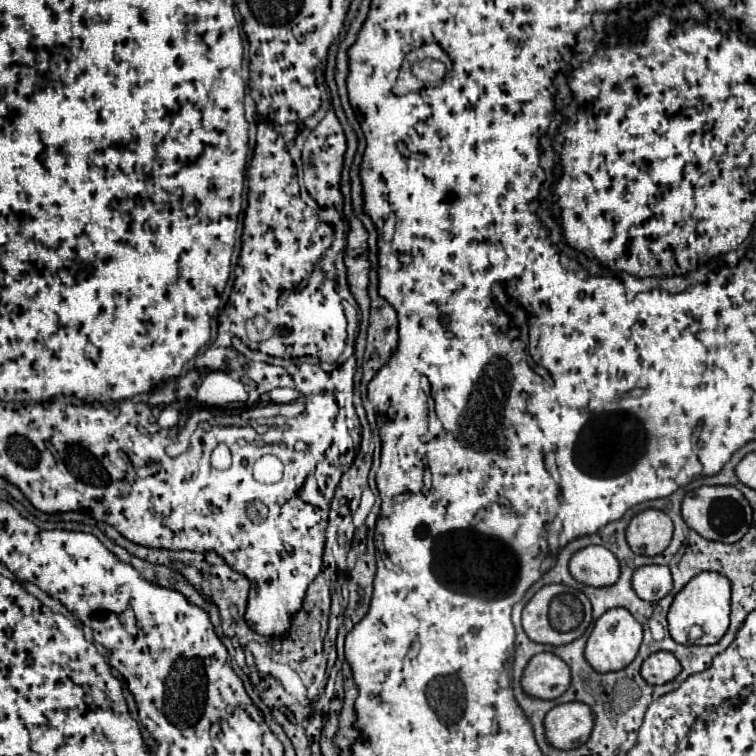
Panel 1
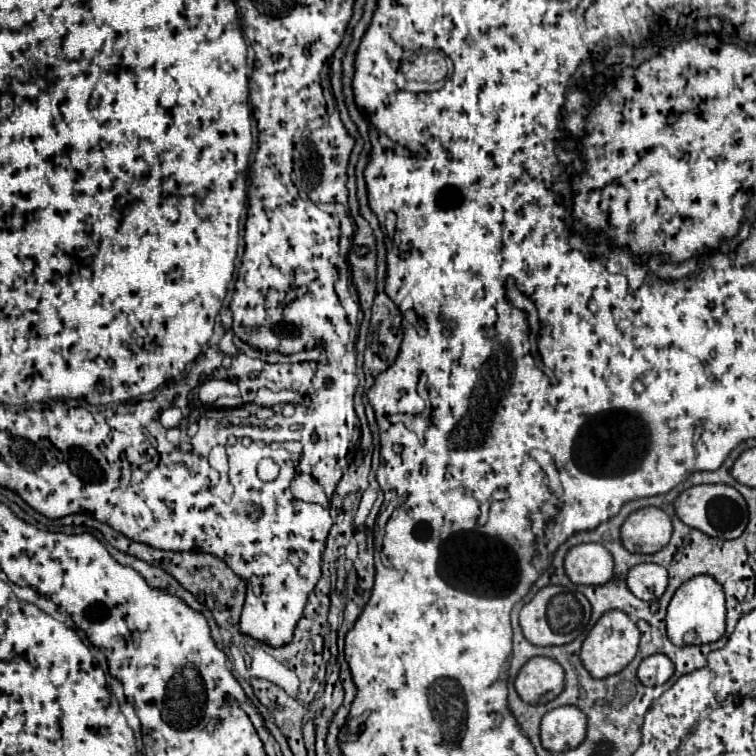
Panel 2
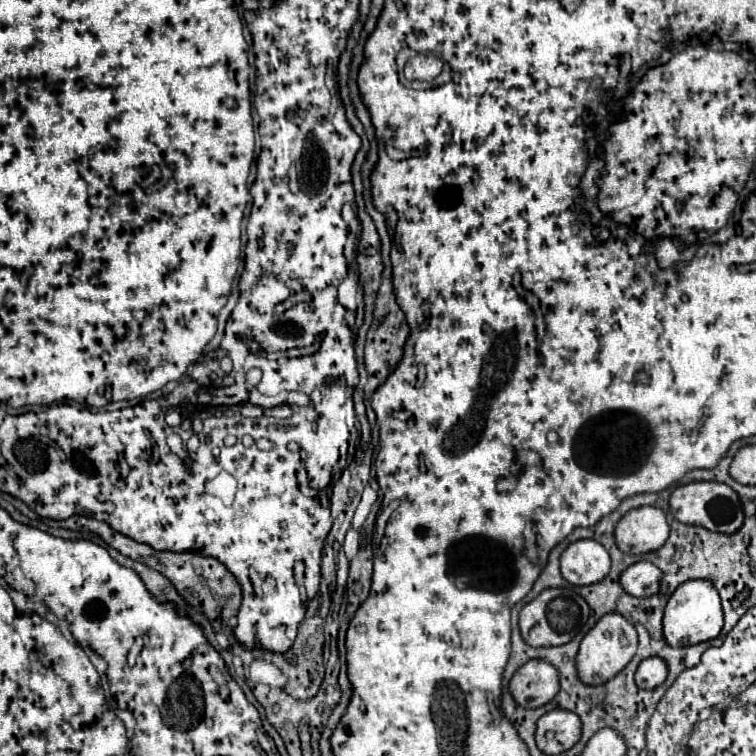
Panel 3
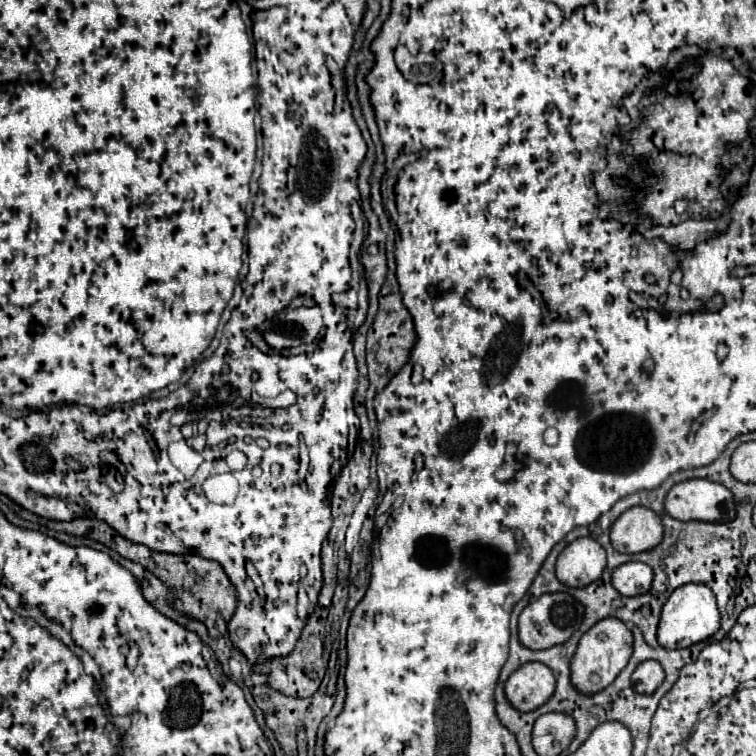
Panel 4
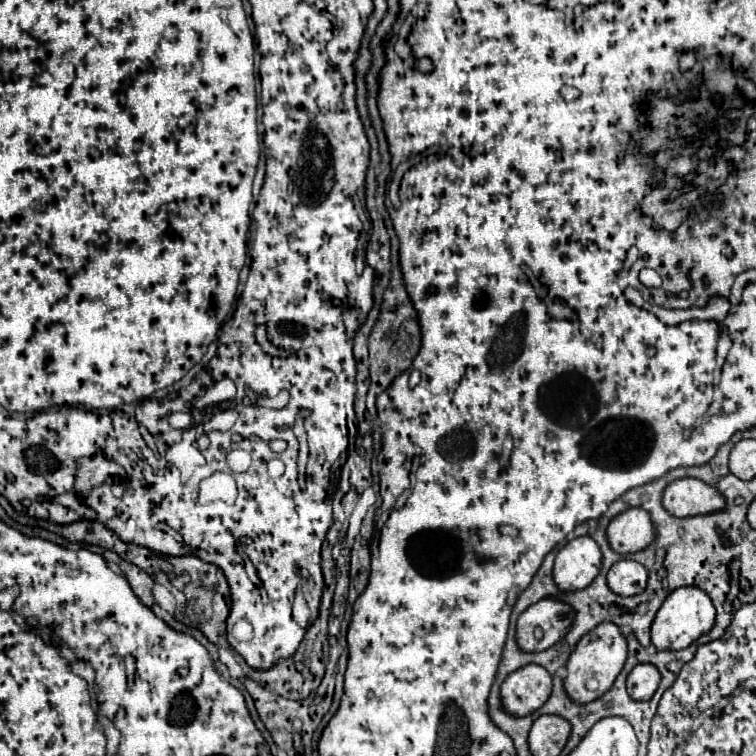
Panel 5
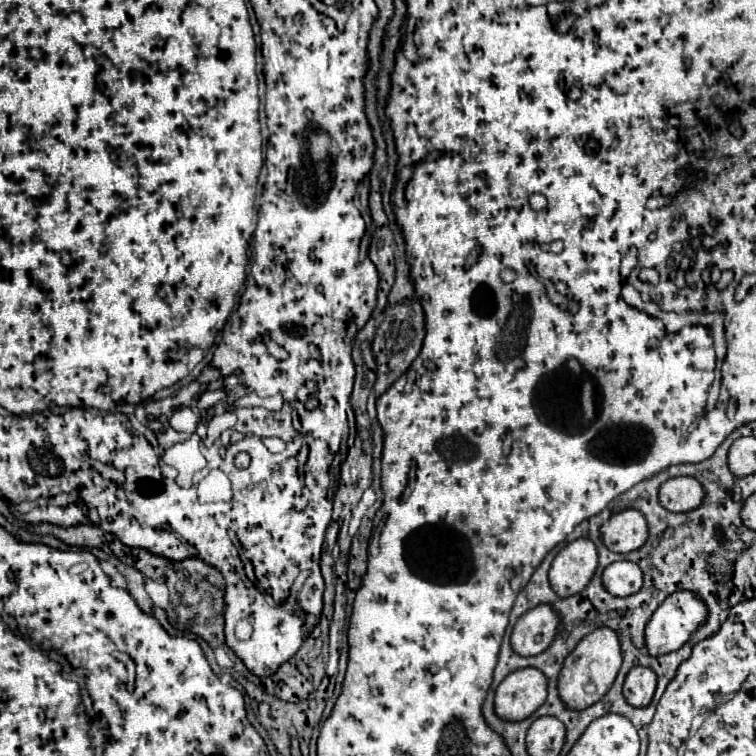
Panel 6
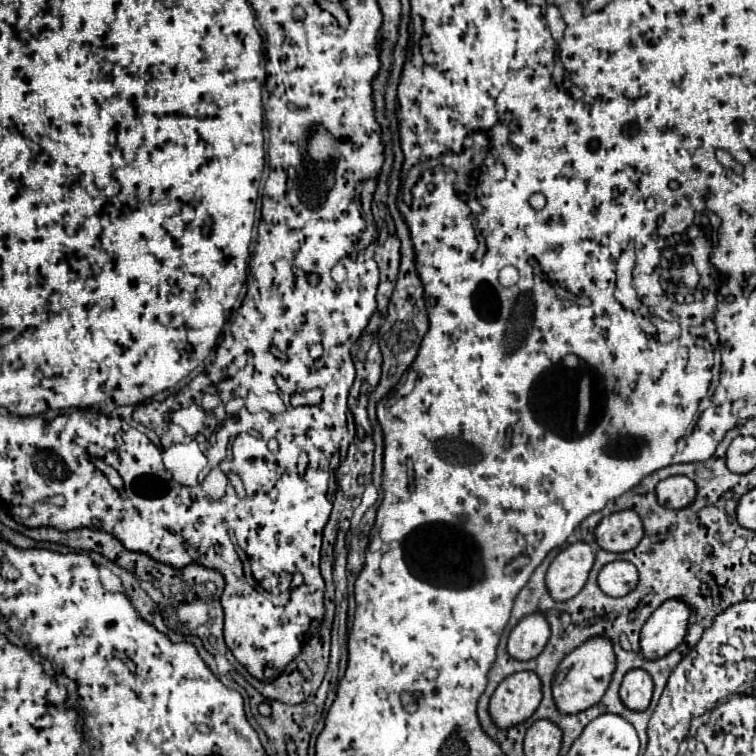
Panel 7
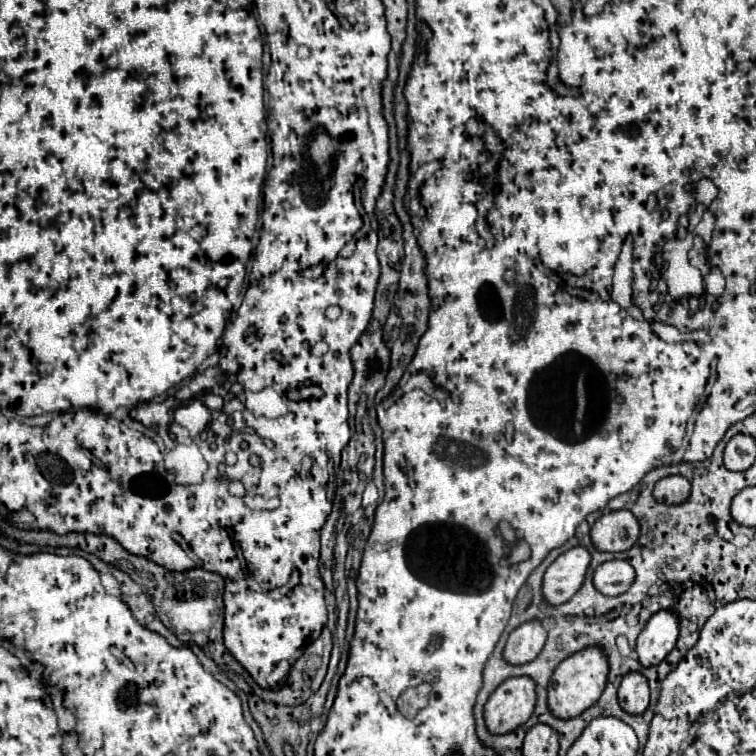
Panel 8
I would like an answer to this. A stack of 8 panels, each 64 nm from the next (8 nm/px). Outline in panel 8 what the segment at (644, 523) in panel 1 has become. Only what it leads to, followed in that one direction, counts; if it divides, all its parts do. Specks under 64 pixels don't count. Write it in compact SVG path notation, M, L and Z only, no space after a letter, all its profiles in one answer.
M612 510L602 514L590 530L592 544L600 552L630 550L638 540L638 534L640 526L630 510Z

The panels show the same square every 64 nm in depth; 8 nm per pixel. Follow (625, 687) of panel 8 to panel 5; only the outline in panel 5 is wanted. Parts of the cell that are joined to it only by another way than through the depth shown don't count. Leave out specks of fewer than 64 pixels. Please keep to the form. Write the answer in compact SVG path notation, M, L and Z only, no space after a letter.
M638 664L626 680L626 690L632 700L650 700L660 684L660 672L652 664Z

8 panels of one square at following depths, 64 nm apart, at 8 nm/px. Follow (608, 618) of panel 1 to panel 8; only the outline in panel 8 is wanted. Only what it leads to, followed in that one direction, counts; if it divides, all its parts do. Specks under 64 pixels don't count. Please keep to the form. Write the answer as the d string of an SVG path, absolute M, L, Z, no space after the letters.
M584 648L574 656L566 658L552 674L548 684L548 708L556 718L568 720L582 714L586 708L596 704L600 694L604 692L604 684L608 680L608 662L600 648Z

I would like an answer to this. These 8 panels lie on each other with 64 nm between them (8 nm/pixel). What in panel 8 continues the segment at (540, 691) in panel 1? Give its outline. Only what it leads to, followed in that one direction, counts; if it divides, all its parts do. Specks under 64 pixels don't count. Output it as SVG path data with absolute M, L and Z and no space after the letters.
M526 676L508 678L488 698L484 720L490 734L508 734L522 726L534 712L536 686Z

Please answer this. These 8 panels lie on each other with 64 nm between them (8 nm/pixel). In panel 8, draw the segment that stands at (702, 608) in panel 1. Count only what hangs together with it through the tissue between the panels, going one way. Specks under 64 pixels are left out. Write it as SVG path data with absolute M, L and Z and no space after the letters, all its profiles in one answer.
M672 610L656 612L636 640L636 652L642 666L660 664L674 648L678 636L678 618Z

